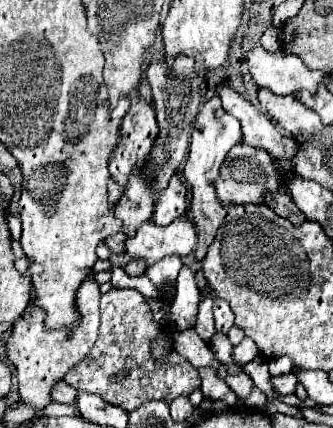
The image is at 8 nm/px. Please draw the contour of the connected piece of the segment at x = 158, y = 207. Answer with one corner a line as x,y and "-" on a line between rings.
171,177
169,187
155,201
153,221
157,225
169,225
179,215
185,215
188,210
187,187
181,185
179,177

